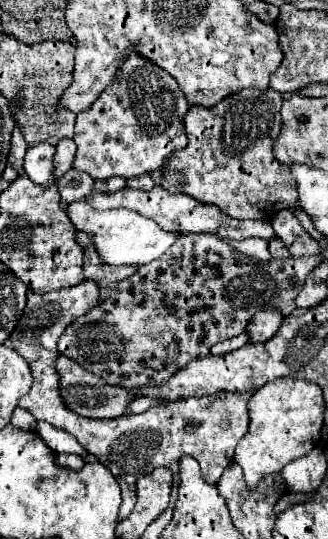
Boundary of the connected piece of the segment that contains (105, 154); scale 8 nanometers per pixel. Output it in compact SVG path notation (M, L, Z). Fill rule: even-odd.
M131 54L125 64L119 68L117 78L111 86L103 90L99 100L95 100L89 110L77 114L75 124L75 144L77 152L73 158L73 168L87 172L91 178L107 180L113 176L121 178L135 178L145 172L157 170L163 166L163 162L177 150L187 146L185 126L183 118L189 110L189 102L185 100L185 94L179 90L179 84L175 78L171 78L169 72L163 72L159 66L149 62L147 58L139 54Z

